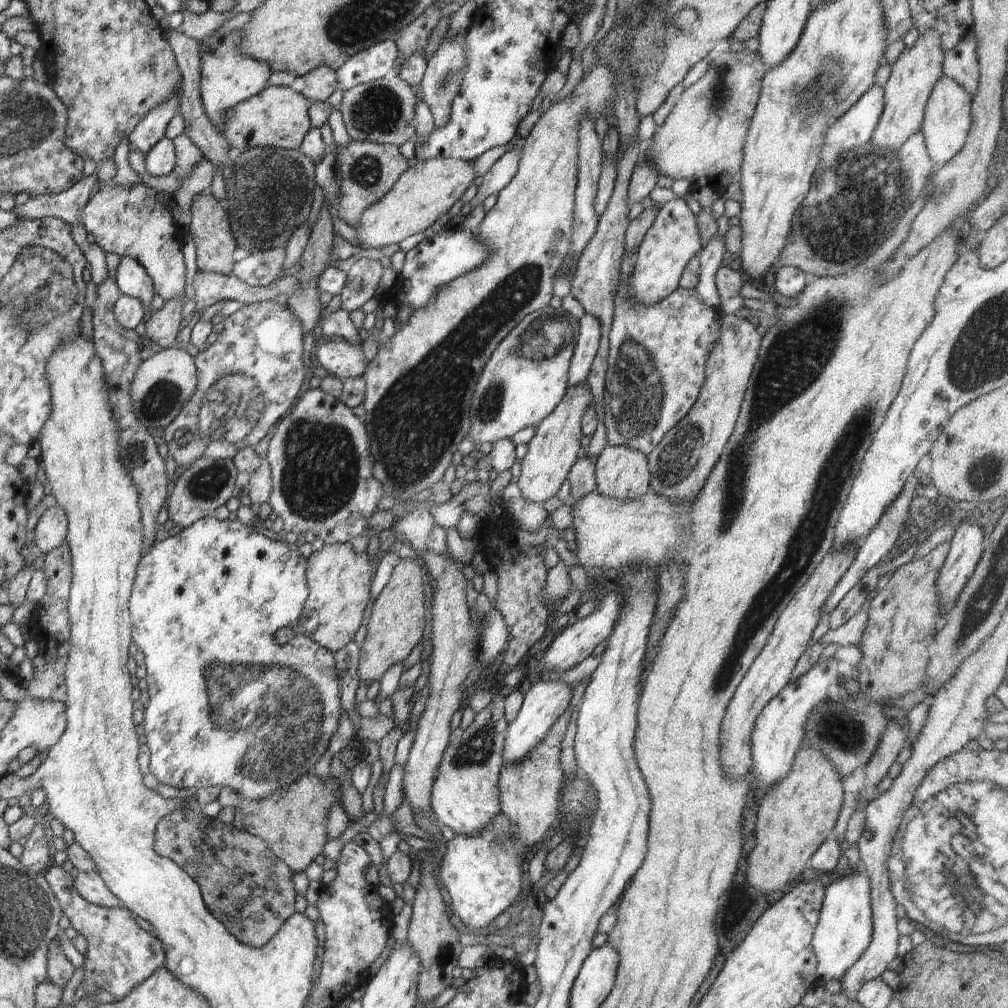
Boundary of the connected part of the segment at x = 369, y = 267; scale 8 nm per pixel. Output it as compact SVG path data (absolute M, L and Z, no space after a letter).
M360 258L347 273L347 279L341 288L340 302L342 310L352 312L362 308L368 300L377 298L378 283L382 278L383 267L380 261Z

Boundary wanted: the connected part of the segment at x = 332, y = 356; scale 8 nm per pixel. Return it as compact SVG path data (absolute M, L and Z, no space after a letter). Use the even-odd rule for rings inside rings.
M347 340L326 342L314 350L321 366L321 374L338 378L362 377L367 364L361 344L350 344Z

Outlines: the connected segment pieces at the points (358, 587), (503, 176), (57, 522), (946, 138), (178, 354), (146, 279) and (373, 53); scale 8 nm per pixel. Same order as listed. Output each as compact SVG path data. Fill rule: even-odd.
M335 543L324 545L307 558L305 578L309 596L298 618L296 631L314 640L328 652L336 653L345 648L354 640L362 625L364 608L368 606L370 586L375 576L374 564L383 556L384 553L380 551L378 558L372 560L368 558L366 551L356 554L350 543Z
M512 149L506 152L493 166L484 174L484 180L478 188L476 196L468 202L468 210L478 205L483 205L484 200L490 195L498 195L516 176L518 162L521 152Z
M56 505L40 514L34 530L35 542L42 553L59 548L66 541L68 522L64 510Z
M944 75L936 82L927 102L921 132L924 134L928 156L937 167L951 162L954 156L957 156L966 145L966 138L972 125L972 102L972 96L952 78Z
M176 345L162 349L140 362L134 380L130 382L132 412L144 428L164 428L178 416L184 402L194 394L194 390L196 390L196 368L192 356Z
M122 257L115 282L121 295L136 298L144 306L144 316L153 313L151 304L155 294L153 281L134 258Z
M392 39L373 45L348 58L336 71L337 84L346 92L354 86L366 84L394 73L398 50Z

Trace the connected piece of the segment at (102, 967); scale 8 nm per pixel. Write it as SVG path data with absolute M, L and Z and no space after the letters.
M54 865L44 872L44 879L60 909L78 934L86 938L88 952L85 954L84 983L97 985L114 996L115 1002L126 998L136 986L140 986L156 970L165 966L164 946L152 933L145 932L136 924L134 916L125 907L104 908L86 902L74 886L72 876L61 866Z

